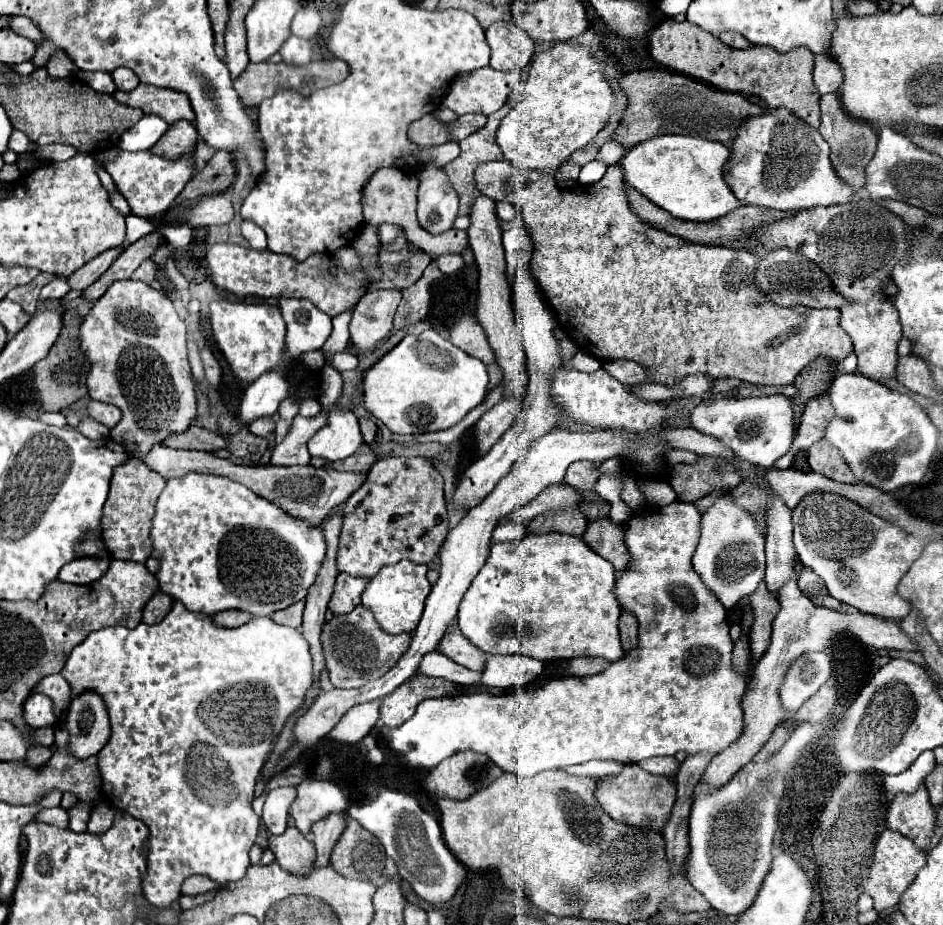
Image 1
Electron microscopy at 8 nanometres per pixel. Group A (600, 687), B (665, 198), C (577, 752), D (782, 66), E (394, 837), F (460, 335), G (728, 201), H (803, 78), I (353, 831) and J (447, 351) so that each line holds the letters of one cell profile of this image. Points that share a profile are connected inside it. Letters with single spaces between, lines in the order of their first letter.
A C
B G
D H
E
F
I
J

